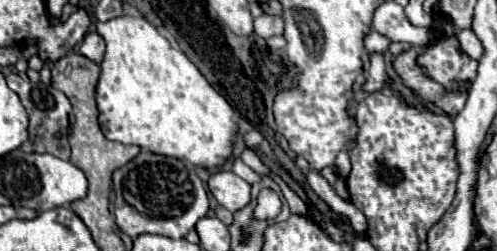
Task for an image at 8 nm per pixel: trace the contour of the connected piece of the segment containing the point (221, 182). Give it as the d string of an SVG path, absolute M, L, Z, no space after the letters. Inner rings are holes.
M221 169L221 171L211 173L207 187L213 193L213 197L229 211L237 211L237 209L245 207L251 199L249 183L241 177L237 177L233 171Z

